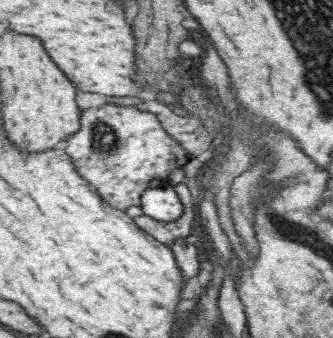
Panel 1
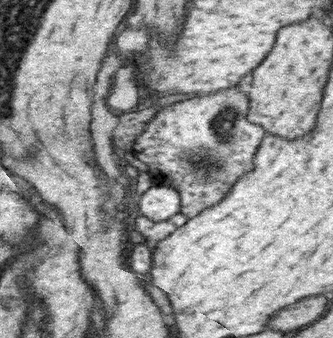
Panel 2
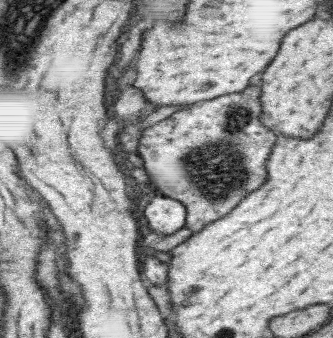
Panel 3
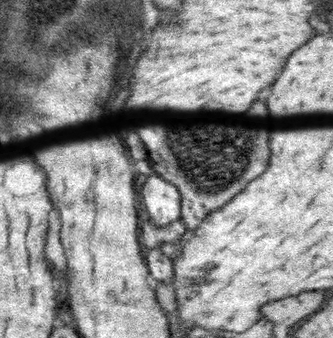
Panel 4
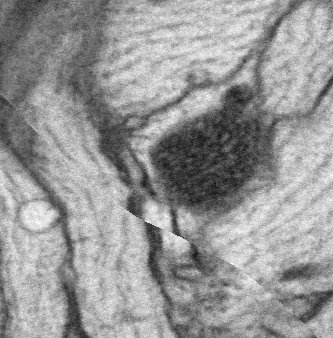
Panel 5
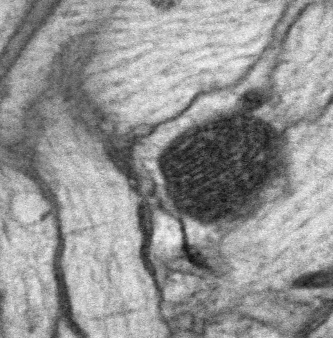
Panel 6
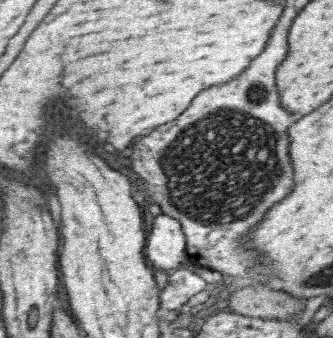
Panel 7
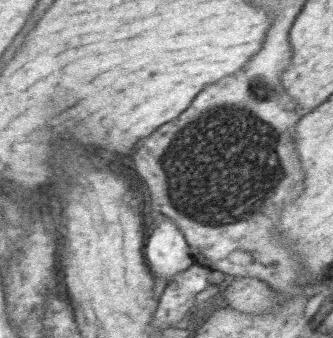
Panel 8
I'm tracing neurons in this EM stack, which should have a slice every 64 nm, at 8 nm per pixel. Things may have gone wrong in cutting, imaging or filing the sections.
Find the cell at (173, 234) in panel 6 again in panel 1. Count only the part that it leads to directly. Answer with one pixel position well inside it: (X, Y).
(164, 205)

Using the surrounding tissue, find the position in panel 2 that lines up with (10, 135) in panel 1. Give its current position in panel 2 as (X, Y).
(314, 129)

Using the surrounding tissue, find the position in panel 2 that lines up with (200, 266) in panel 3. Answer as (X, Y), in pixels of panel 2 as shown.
(192, 260)

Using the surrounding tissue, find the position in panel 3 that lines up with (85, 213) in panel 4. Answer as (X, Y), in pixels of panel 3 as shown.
(89, 238)

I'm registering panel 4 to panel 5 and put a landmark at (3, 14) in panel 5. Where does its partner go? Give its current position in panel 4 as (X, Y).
(14, 32)

